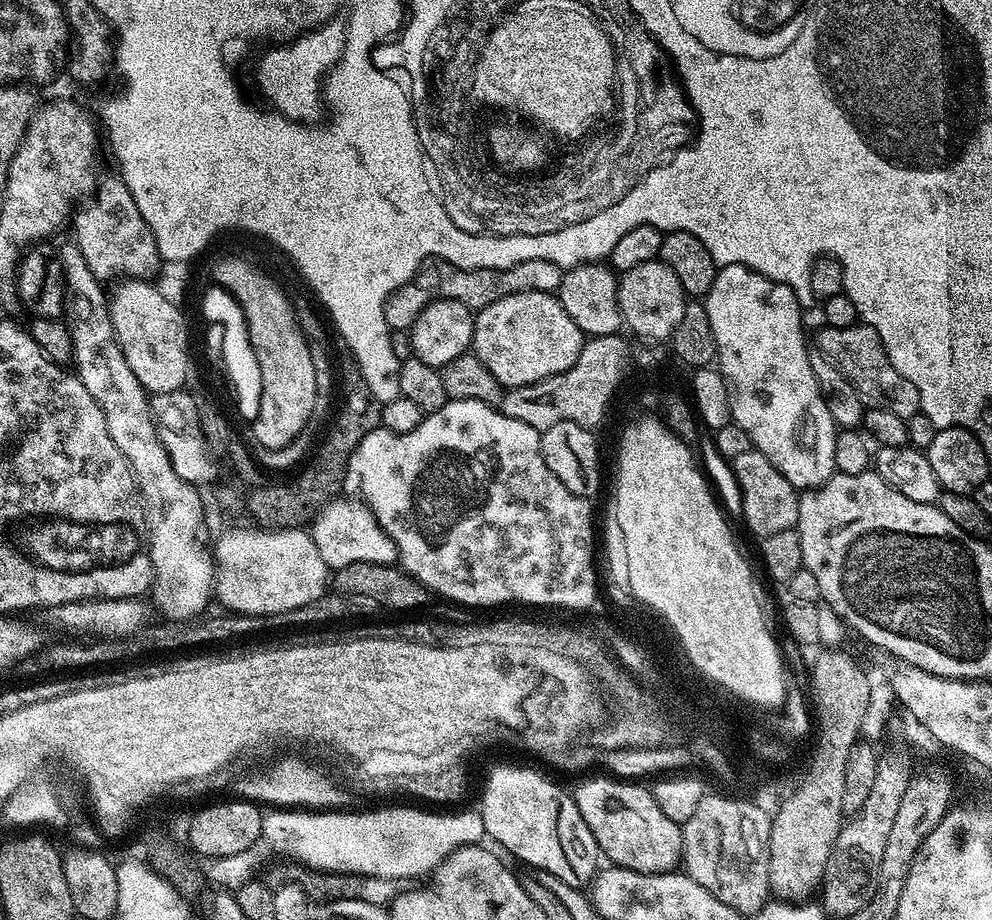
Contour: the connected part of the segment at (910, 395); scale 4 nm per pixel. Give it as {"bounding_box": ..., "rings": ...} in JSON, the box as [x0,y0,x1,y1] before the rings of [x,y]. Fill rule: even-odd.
{"bounding_box":[818,322,921,421],"rings":[[[858,322],[845,328],[824,326],[821,329],[818,336],[819,351],[828,356],[830,362],[838,366],[838,370],[842,370],[844,377],[856,387],[868,408],[890,410],[890,414],[898,414],[898,418],[905,421],[921,415],[918,390],[914,390],[914,386],[910,386],[910,382],[906,382],[906,378],[902,378],[902,374],[894,370],[882,346],[882,338],[878,338],[878,334],[869,324]]]}

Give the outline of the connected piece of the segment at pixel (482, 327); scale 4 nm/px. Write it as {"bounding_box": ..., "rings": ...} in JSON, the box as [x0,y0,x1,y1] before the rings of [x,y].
{"bounding_box":[471,292,586,389],"rings":[[[519,292],[502,298],[486,308],[479,309],[474,316],[476,330],[471,351],[498,378],[505,389],[524,388],[527,384],[537,384],[551,376],[570,370],[578,362],[578,354],[584,348],[586,337],[580,328],[566,314],[559,299],[550,292]]]}

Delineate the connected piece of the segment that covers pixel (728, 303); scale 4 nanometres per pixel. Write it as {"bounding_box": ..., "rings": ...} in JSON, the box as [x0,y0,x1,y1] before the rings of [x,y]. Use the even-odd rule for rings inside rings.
{"bounding_box":[702,264,838,490],"rings":[[[725,264],[717,271],[714,286],[710,286],[702,303],[716,343],[718,371],[730,385],[732,423],[750,434],[753,449],[766,454],[766,458],[778,466],[786,482],[798,490],[819,489],[836,472],[834,442],[838,425],[830,410],[826,410],[814,370],[810,370],[810,348],[804,345],[804,320],[800,317],[802,309],[798,298],[787,286],[774,283],[755,268]]]}

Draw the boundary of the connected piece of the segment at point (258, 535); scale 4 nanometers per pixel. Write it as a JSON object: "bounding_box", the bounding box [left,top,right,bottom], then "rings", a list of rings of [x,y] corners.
{"bounding_box":[214,530,330,616],"rings":[[[254,530],[226,532],[214,546],[214,594],[226,607],[223,609],[237,615],[275,616],[304,607],[327,593],[330,569],[309,531]]]}

